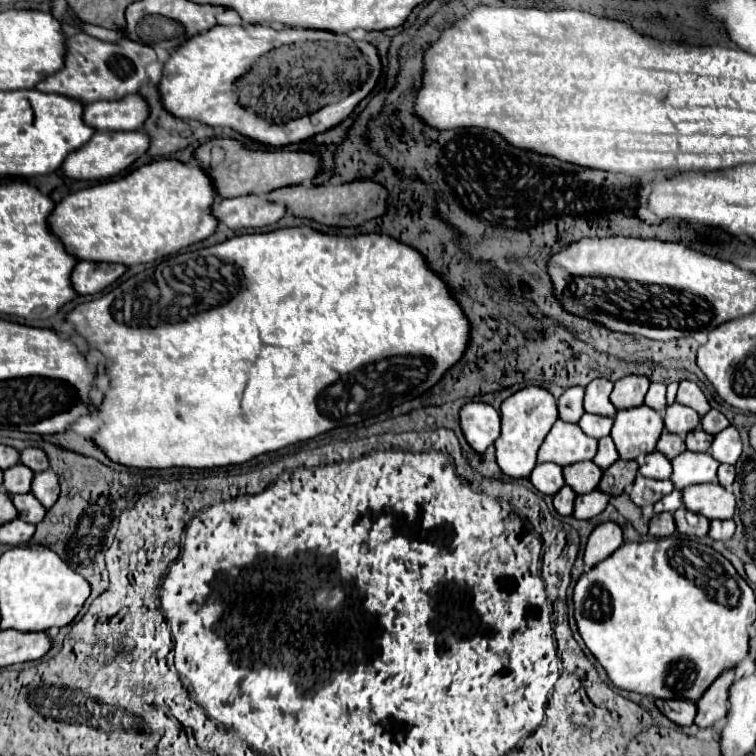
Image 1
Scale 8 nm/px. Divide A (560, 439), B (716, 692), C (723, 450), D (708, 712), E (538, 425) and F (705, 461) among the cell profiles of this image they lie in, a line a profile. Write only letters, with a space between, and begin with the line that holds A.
A
B D
C
E
F

